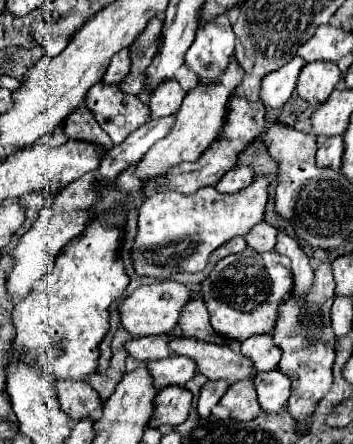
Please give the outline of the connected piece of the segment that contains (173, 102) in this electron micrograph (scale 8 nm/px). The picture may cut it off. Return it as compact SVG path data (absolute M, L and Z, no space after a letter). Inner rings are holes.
M165 80L155 90L151 90L147 98L147 106L151 110L151 118L175 114L183 102L185 90L181 90L177 80Z

